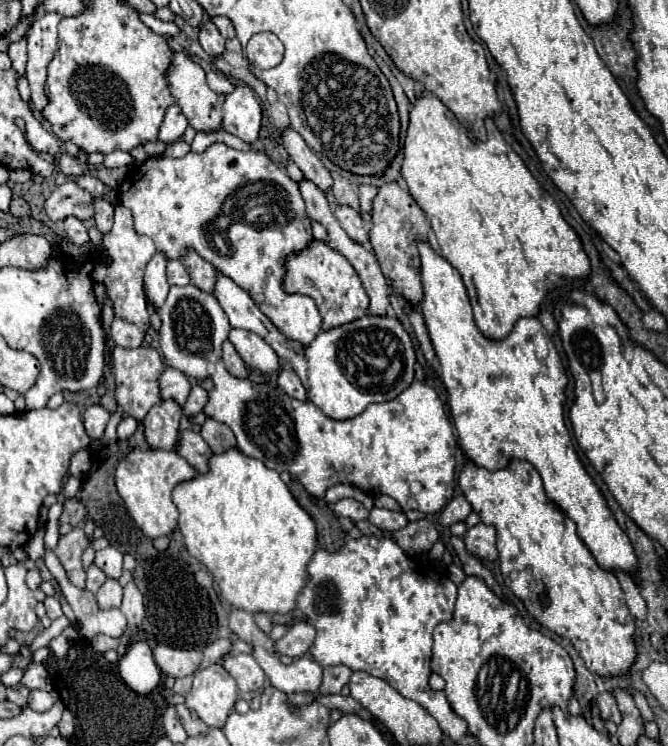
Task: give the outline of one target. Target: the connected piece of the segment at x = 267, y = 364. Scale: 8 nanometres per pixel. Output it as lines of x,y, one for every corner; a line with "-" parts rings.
231,329
229,341
235,345
241,359
261,373
277,373
281,367
279,355
271,349
271,345
259,337
257,333
243,331
243,329

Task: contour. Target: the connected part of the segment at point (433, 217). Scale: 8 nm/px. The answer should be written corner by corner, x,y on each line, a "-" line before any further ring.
423,91
415,103
411,103
409,107
409,127
407,127
407,135
405,135
405,149
403,149
403,167
401,167
401,175
407,181
409,193
413,195
413,199
417,201
417,205
425,211
431,229
437,237
437,243
441,247
441,255
461,273
463,283
467,287
467,295
471,299
473,311
475,311
475,323
481,329
481,333
489,339
503,339
511,333
515,321
519,317
525,315
537,315
539,311
539,303
543,301
545,293
561,283
565,283
567,279
577,279
577,277
587,277
589,275
589,259
581,247
579,237
575,235
575,231
567,225
567,221
561,217
561,211
557,207
557,203
553,201
553,197
535,181
535,177
529,173
529,169
525,167
525,163
521,161
521,157
505,143
501,131
497,129
497,125
487,117
485,119
485,129
487,129
487,141
479,141
471,131
467,131
457,119
455,115
429,91

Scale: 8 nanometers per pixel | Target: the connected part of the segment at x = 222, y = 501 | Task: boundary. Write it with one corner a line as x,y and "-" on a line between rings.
231,447
211,455
207,473
179,483
173,489
173,503
179,509
187,551
213,573
227,603
249,613
293,609
307,581
305,567
315,553
317,531
277,471

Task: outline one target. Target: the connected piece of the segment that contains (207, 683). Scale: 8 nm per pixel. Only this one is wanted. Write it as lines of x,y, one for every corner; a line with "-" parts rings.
219,663
199,669
193,675
193,687
185,697
185,705
209,727
223,727
235,701
237,683

